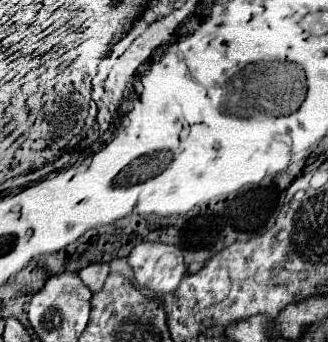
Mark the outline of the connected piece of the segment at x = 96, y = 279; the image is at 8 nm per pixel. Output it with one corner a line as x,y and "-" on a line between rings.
97,262
97,264
89,264
87,268
83,268
79,272
81,280
93,290
93,292
99,292
99,288
103,288
103,280
107,278
109,274
109,264
105,262

